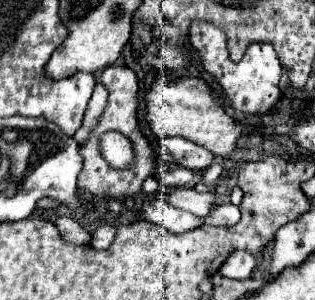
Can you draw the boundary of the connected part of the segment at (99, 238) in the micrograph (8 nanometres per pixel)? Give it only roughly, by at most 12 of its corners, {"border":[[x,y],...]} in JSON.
{"border":[[99,226],[91,246],[105,250],[113,244],[115,226]]}

